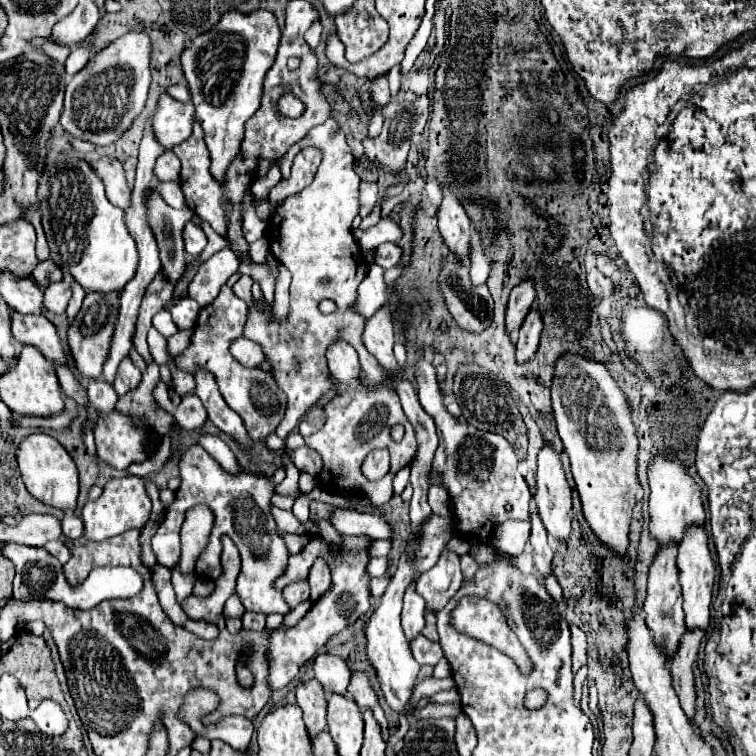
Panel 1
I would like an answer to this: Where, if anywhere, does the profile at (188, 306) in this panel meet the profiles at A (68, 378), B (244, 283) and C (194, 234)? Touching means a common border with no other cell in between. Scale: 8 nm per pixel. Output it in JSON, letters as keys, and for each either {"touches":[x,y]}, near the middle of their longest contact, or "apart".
{"A":"apart","B":"apart","C":"apart"}

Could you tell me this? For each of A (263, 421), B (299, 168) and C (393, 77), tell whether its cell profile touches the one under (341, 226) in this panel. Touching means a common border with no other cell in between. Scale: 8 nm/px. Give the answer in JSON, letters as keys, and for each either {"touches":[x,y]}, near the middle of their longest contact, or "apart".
{"A":{"touches":[282,395]},"B":{"touches":[291,167]},"C":"apart"}

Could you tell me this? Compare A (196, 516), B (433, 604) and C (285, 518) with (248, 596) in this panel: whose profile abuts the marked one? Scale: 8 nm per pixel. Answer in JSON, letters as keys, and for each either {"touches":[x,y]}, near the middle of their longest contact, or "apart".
{"A":{"touches":[208,534]},"B":"apart","C":{"touches":[274,519]}}

